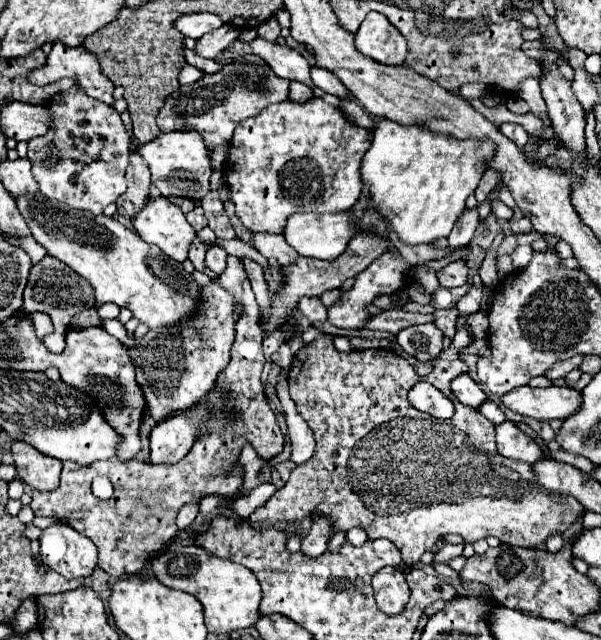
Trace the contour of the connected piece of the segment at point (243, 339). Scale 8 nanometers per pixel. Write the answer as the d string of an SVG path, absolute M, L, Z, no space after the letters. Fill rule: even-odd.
M228 257L226 271L218 277L218 283L228 293L232 293L238 307L242 307L242 311L238 313L238 321L234 321L236 337L232 345L232 359L228 367L218 375L214 387L214 391L228 391L230 401L226 401L226 405L230 409L216 413L208 423L206 433L200 435L188 455L174 465L140 463L136 459L122 463L118 461L118 457L110 461L96 461L88 467L74 461L64 461L60 487L52 493L34 491L32 495L30 507L34 515L54 517L92 539L98 547L98 567L112 577L130 577L138 573L158 551L162 551L178 533L176 515L184 505L200 501L208 495L226 497L230 493L238 493L242 473L238 471L236 459L244 443L252 443L262 459L272 459L282 451L284 435L266 401L264 385L260 381L260 373L266 363L266 357L262 353L264 331L260 329L260 307L254 299L250 281L238 257ZM230 411L236 413L232 421L228 417ZM226 469L230 469L232 473L226 475ZM98 475L108 477L114 485L114 495L106 501L94 497L90 489L92 479Z

